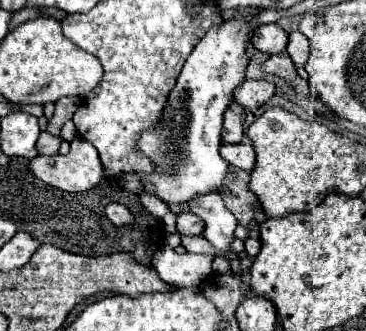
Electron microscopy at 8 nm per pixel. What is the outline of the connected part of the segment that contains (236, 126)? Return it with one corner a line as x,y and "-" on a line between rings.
228,107
224,113
224,131
222,131
222,141
224,143
240,143
242,141
242,115
238,109

